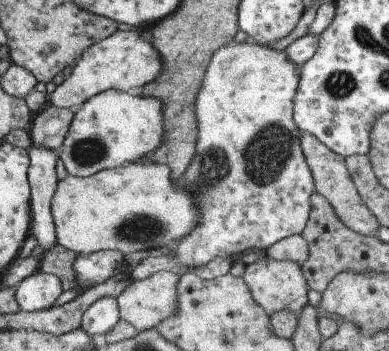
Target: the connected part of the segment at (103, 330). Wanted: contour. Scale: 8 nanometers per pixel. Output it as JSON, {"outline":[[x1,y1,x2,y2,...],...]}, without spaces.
{"outline":[[103,297,87,309,82,320,82,329,89,335,107,334,115,329,121,319,118,299]]}

